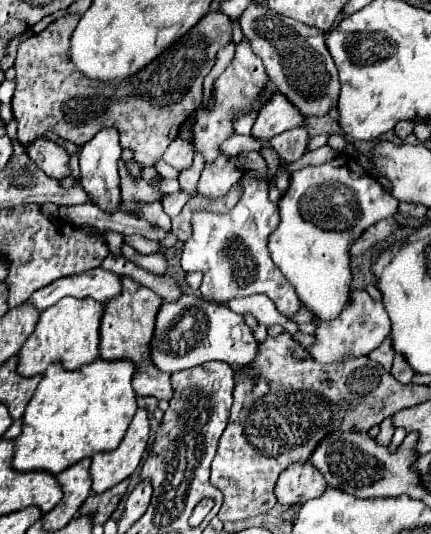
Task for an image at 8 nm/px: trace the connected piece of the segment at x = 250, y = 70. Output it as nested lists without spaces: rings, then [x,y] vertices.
[[[242,37],[242,41],[236,45],[236,55],[232,63],[226,67],[226,71],[214,81],[212,95],[206,103],[200,103],[194,109],[194,147],[202,153],[202,157],[210,159],[210,163],[216,161],[216,157],[222,155],[220,143],[234,135],[234,115],[236,113],[250,113],[254,101],[262,95],[262,91],[268,87],[270,79],[262,67],[262,59],[254,55],[250,41]]]

